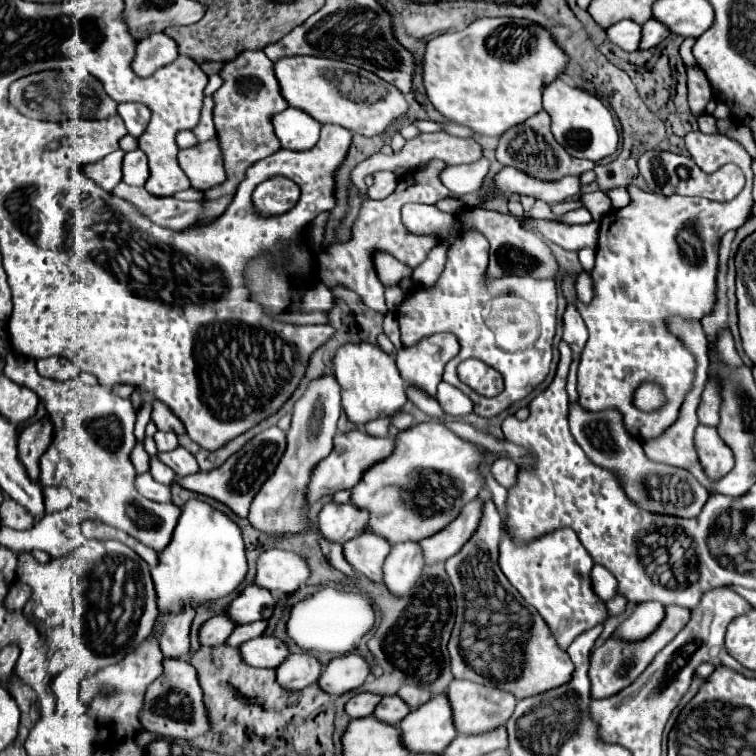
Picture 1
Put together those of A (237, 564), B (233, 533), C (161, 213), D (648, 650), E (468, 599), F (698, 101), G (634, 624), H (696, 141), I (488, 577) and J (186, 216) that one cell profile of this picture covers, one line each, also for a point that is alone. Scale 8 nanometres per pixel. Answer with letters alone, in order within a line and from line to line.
A B
C J
D
E I
F
G
H

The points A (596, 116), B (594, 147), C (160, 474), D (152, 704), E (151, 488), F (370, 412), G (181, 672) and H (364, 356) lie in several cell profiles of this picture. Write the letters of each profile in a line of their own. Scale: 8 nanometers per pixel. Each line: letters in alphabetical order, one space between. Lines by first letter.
A B
C
D G
E
F H

